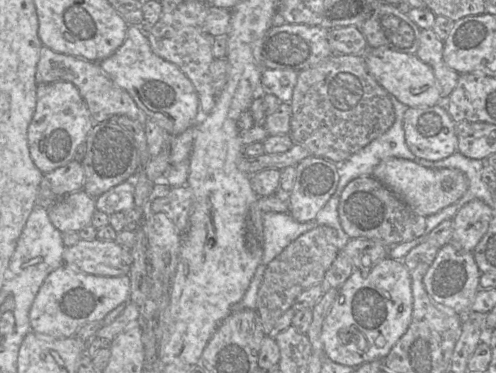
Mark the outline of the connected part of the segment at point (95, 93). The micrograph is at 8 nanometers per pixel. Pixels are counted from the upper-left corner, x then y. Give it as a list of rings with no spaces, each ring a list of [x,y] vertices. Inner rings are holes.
[[[43,45],[36,67],[35,79],[37,84],[59,81],[72,82],[78,88],[95,124],[108,121],[114,115],[126,115],[143,125],[148,119],[145,113],[136,105],[129,93],[114,83],[103,72],[98,63],[68,54],[58,53]]]

